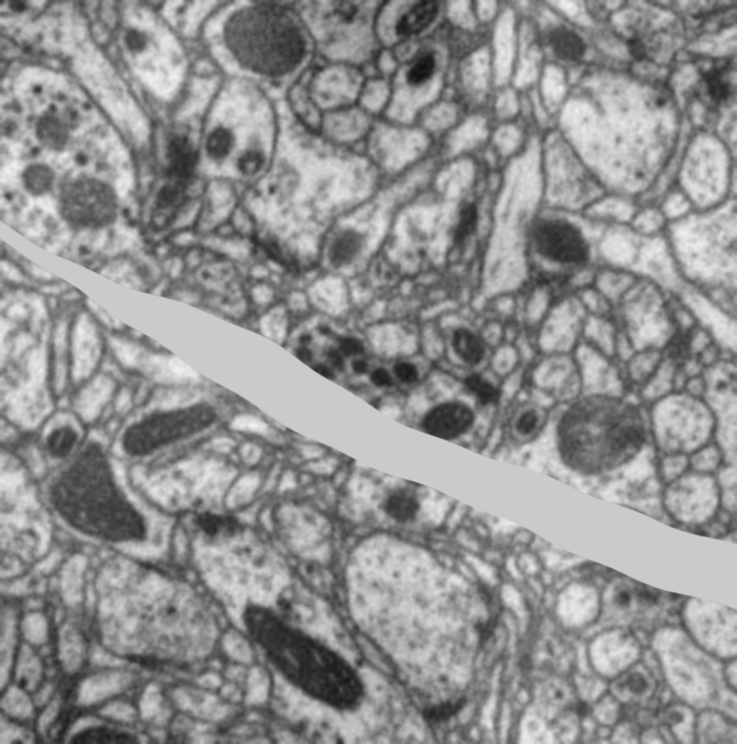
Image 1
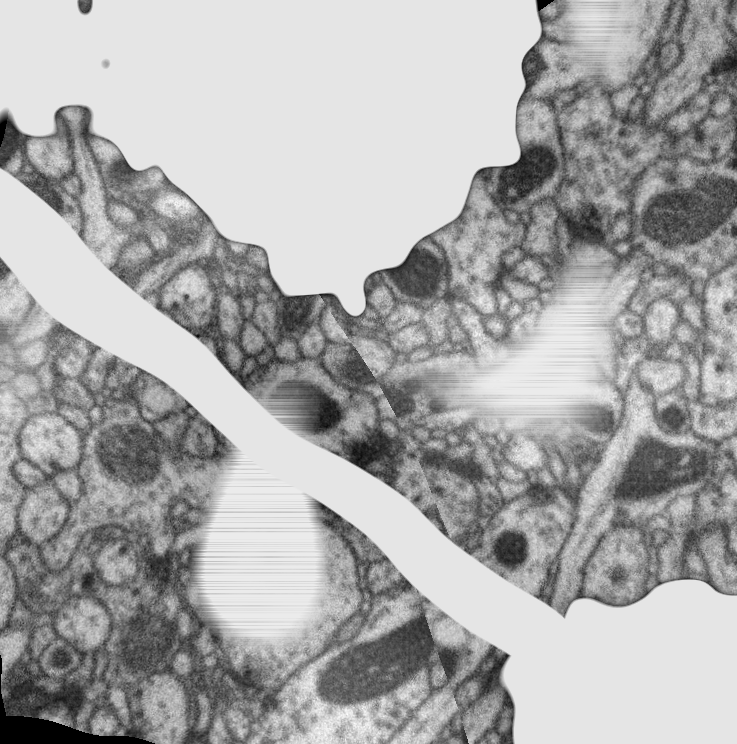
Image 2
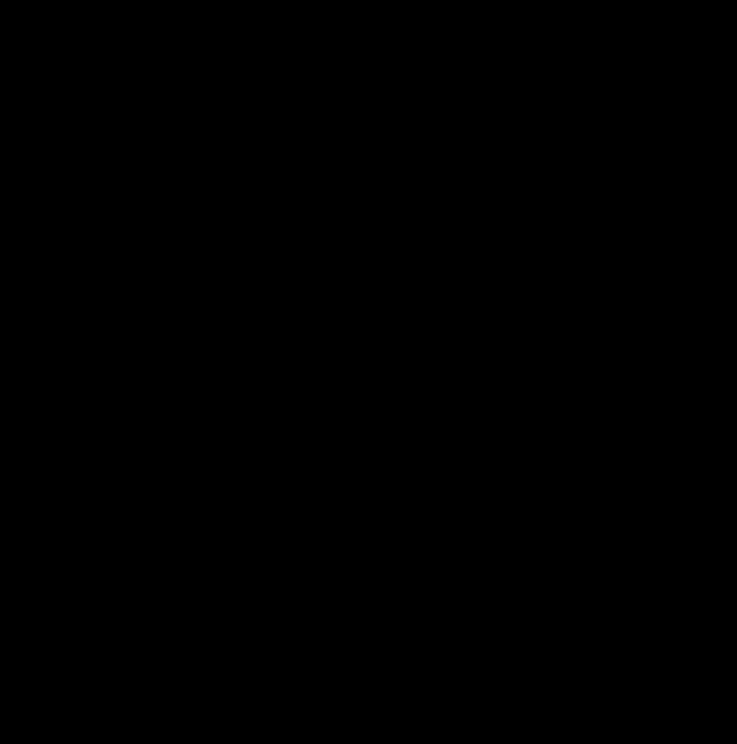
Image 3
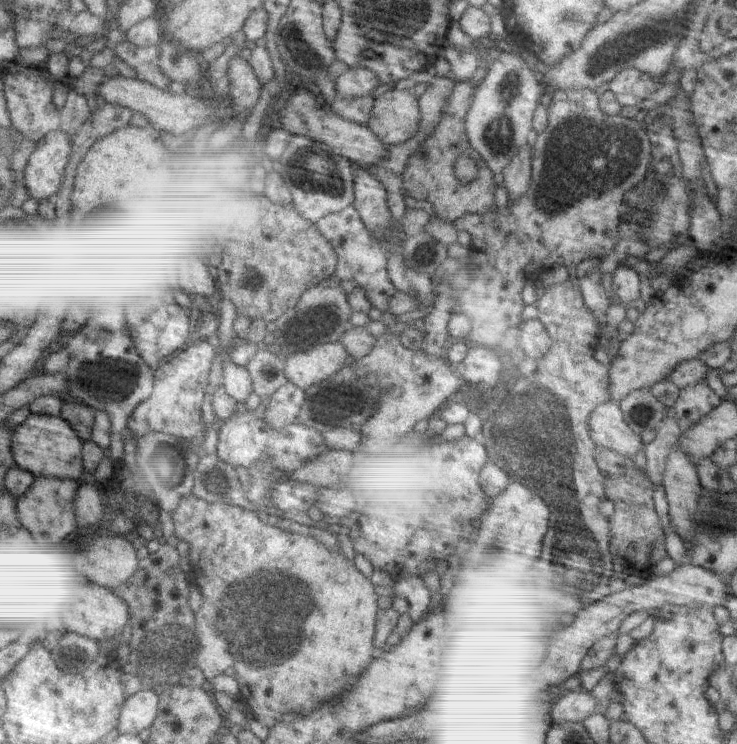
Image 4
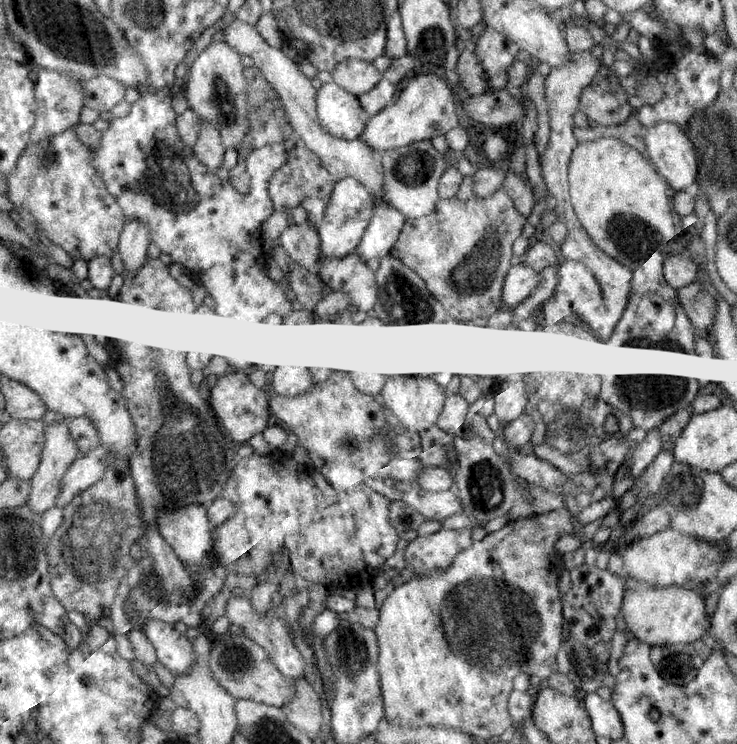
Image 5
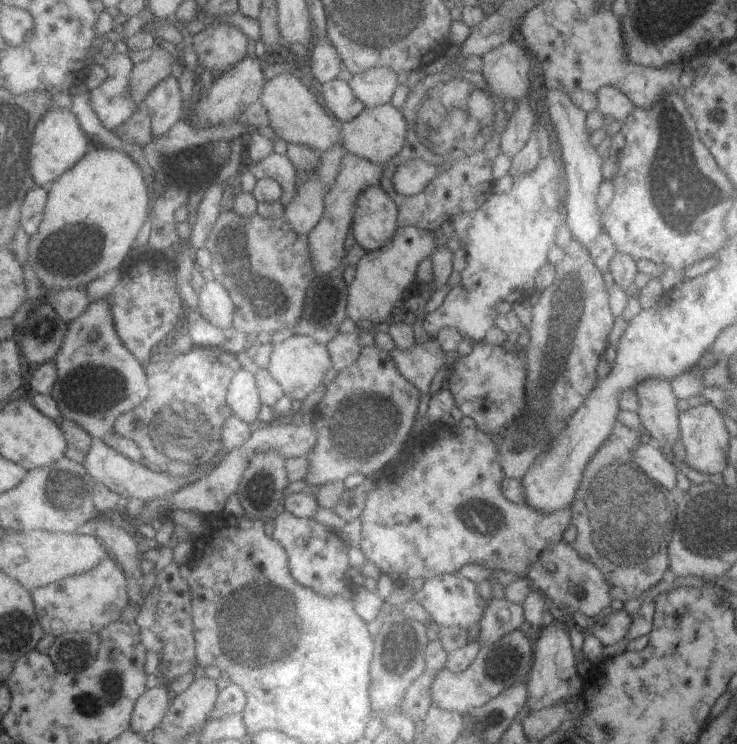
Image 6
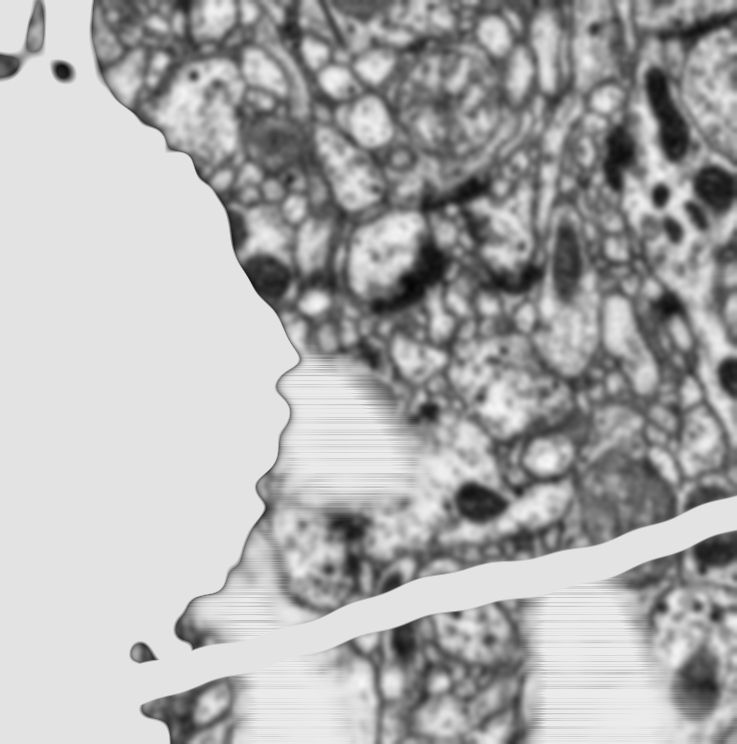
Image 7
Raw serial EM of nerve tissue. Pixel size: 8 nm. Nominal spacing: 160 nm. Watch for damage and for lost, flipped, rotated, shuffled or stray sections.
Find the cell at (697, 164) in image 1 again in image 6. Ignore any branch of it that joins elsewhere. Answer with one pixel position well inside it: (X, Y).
(58, 143)

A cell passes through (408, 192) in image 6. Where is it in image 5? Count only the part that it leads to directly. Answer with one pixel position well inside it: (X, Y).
(194, 216)

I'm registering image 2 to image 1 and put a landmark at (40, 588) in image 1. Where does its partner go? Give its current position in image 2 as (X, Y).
(701, 559)

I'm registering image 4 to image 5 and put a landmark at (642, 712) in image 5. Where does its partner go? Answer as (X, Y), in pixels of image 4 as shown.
(106, 702)

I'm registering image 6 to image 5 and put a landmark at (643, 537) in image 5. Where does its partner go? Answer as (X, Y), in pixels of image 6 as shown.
(106, 534)

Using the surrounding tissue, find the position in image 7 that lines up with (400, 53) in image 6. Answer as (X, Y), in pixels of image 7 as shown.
(394, 36)

